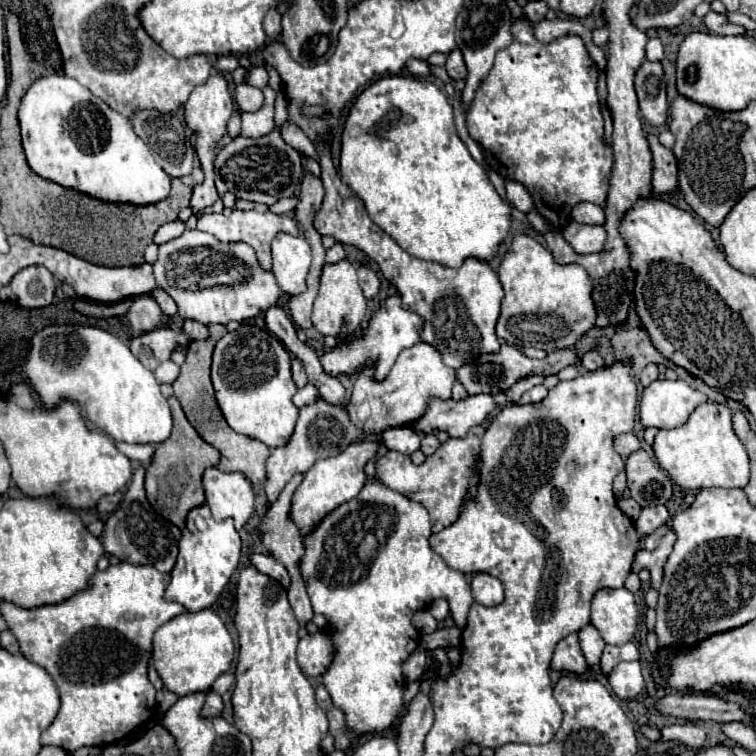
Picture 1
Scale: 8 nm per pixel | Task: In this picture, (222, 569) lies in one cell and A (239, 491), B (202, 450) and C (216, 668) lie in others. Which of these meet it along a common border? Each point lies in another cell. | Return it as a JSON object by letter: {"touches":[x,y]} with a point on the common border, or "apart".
{"A":{"touches":[223,520]},"B":{"touches":[188,511]},"C":{"touches":[200,609]}}

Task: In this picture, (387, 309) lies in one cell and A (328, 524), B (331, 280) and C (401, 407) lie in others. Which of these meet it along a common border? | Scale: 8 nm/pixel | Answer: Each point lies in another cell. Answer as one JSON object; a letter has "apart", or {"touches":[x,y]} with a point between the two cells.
{"A":"apart","B":{"touches":[349,338]},"C":{"touches":[391,366]}}

